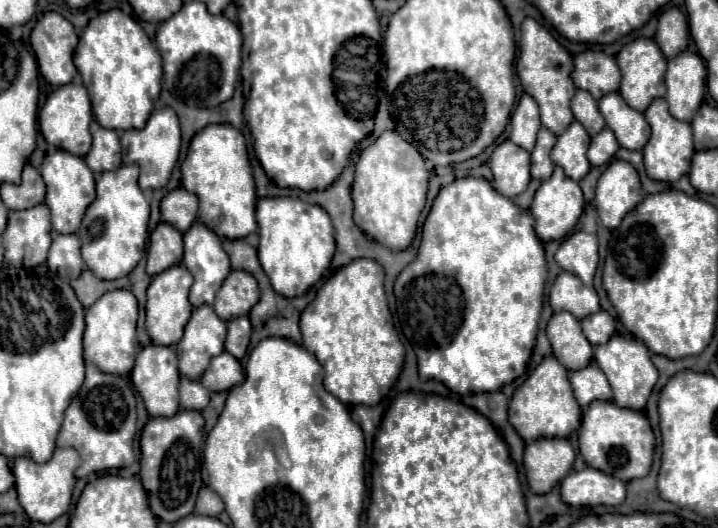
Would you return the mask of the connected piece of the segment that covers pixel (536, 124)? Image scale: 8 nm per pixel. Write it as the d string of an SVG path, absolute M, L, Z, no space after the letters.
M522 94L514 114L512 114L512 132L510 140L518 144L520 148L532 152L536 144L536 134L540 130L540 116L538 116L538 106L536 100L528 94Z

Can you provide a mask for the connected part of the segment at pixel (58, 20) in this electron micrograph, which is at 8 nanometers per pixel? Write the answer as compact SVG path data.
M46 12L30 32L30 44L38 60L38 70L53 87L68 84L76 66L72 52L76 48L78 34L74 26L58 12Z

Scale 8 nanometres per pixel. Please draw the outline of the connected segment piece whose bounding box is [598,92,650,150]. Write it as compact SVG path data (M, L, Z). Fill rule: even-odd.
M618 92L606 94L600 102L600 112L606 120L606 126L616 134L616 140L622 148L642 150L650 138L650 128L642 112L632 110Z

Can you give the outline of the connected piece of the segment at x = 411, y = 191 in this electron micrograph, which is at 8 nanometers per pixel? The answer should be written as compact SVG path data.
M386 130L374 144L360 152L354 166L354 222L366 236L390 250L406 250L416 234L418 218L426 204L426 192L428 170L424 168L424 158L412 144L404 142L396 130Z

